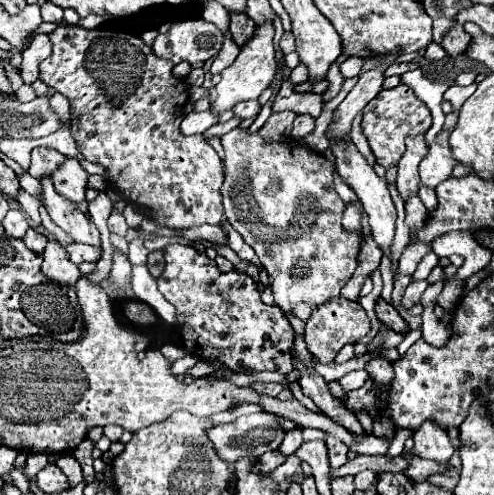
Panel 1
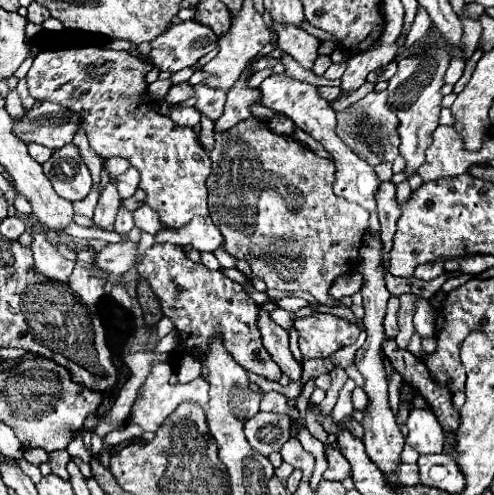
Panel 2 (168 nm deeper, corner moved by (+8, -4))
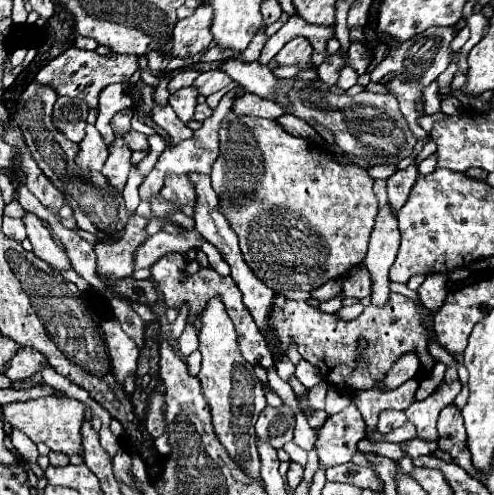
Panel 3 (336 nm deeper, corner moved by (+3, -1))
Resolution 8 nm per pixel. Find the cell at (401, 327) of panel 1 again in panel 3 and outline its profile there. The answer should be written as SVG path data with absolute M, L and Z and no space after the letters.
M449 404L441 414L437 422L437 434L439 434L439 448L443 452L449 452L453 462L459 464L465 472L471 476L477 476L477 470L473 468L473 462L469 460L469 450L467 450L467 436L465 436L465 426L461 420L461 410Z

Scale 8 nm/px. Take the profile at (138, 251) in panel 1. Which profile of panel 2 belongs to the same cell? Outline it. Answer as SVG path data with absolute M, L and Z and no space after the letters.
M120 209L118 211L118 217L116 217L116 223L114 223L114 229L116 233L124 239L128 239L128 231L134 227L134 221L132 221L132 213L128 213L126 209Z

